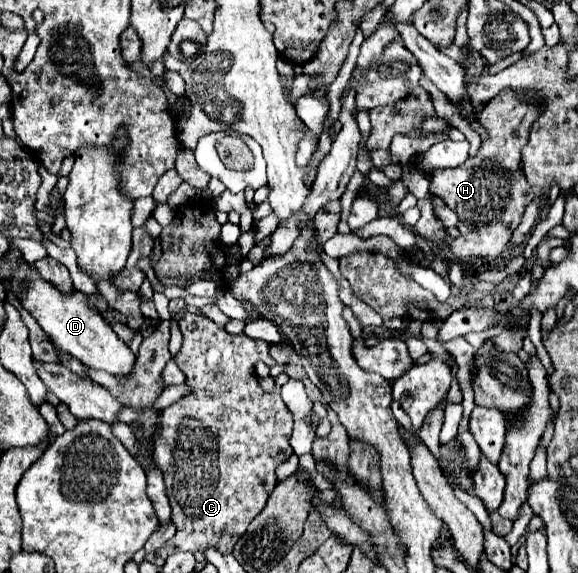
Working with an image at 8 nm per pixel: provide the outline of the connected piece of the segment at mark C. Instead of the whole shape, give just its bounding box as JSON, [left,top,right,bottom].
[153,313,291,557]

